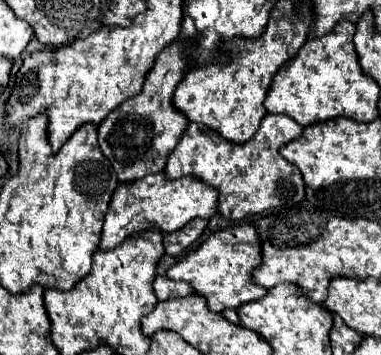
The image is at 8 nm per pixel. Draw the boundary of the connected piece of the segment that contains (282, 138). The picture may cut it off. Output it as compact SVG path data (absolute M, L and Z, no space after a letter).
M268 113L262 119L260 129L246 143L228 141L204 125L190 123L178 147L170 153L170 161L166 163L164 171L172 179L182 175L198 175L204 183L220 191L220 213L226 219L238 221L272 207L294 205L304 199L306 185L302 173L298 173L298 169L280 155L280 149L298 139L302 133L304 127L292 117L274 113Z

